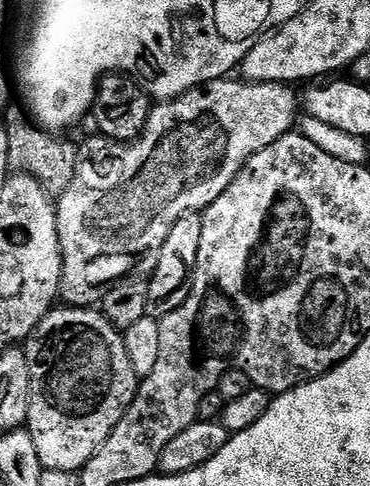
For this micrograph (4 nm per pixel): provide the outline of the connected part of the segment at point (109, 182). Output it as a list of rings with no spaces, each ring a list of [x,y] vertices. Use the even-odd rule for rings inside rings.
[[[241,78],[233,79],[212,80],[179,98],[158,103],[152,109],[145,132],[132,142],[121,143],[97,134],[94,140],[80,145],[75,182],[55,200],[63,258],[60,299],[66,305],[75,308],[96,305],[106,286],[125,279],[136,264],[152,261],[161,253],[171,226],[179,218],[209,208],[235,182],[250,158],[259,154],[259,150],[267,150],[280,136],[294,131],[299,120],[299,96],[290,85],[250,84]]]

